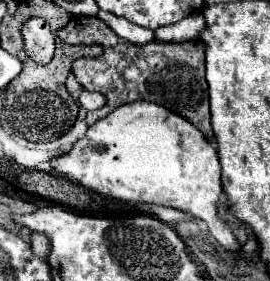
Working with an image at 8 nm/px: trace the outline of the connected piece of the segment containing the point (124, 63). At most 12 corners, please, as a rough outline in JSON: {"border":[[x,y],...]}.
{"border":[[95,16],[59,30],[103,44],[71,66],[107,104],[93,126],[139,98],[159,100],[213,138],[205,42],[137,46]]}

